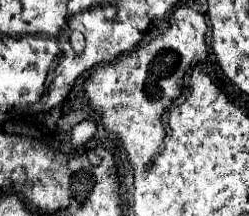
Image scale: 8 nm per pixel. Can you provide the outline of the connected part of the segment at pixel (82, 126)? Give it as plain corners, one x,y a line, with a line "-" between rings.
85,119
73,127
73,147
85,145
97,131
97,123
93,119

